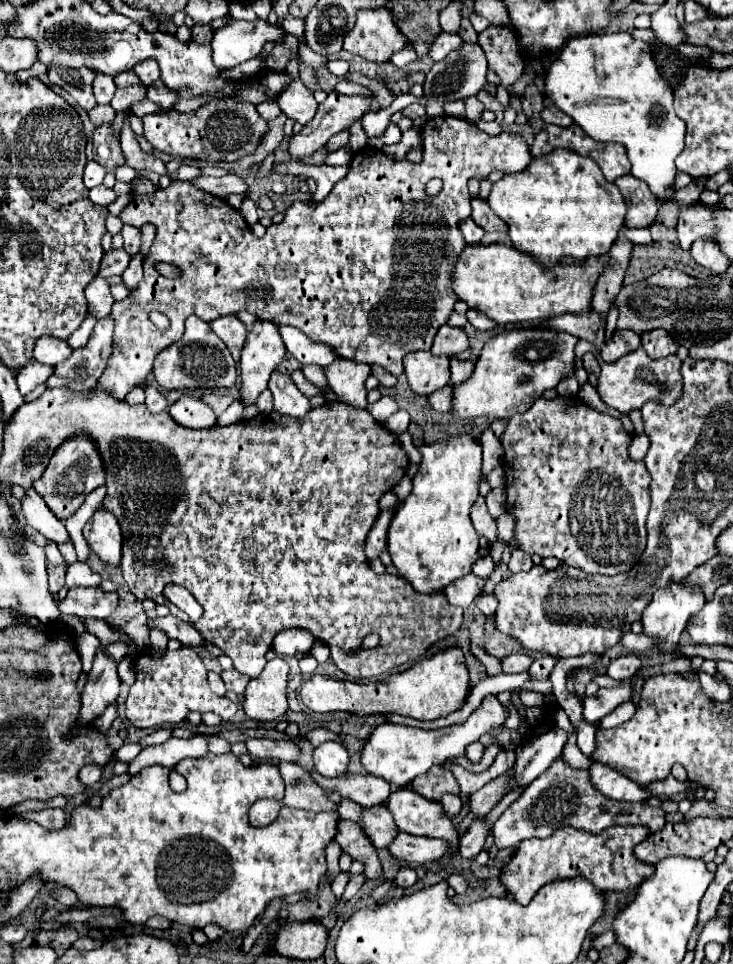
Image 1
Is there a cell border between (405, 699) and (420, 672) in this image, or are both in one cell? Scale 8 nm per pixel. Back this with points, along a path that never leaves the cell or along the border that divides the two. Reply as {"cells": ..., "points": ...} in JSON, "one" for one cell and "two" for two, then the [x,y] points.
{"cells":"one","points":[[421,689]]}

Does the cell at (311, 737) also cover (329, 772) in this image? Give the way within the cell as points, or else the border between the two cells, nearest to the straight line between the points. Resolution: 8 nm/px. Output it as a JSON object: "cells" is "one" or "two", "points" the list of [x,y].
{"cells":"two","points":[[315,749],[318,746],[320,746],[320,744],[328,742],[328,740],[332,740],[333,742],[340,742],[340,744],[344,746]]}

